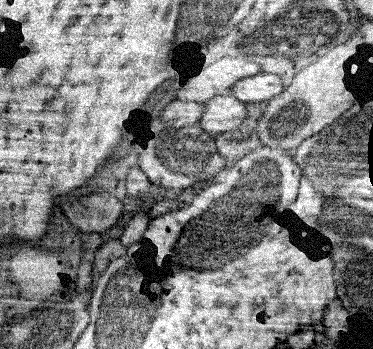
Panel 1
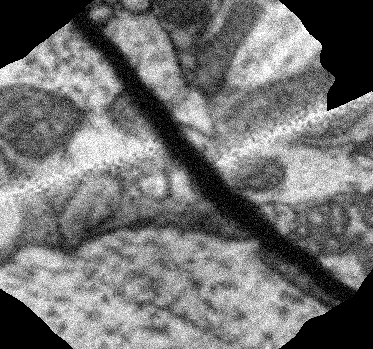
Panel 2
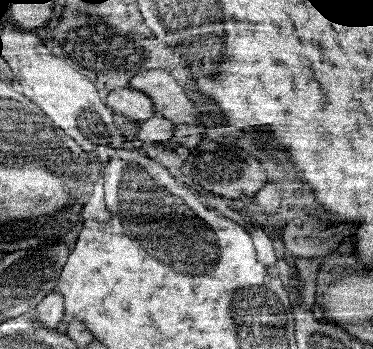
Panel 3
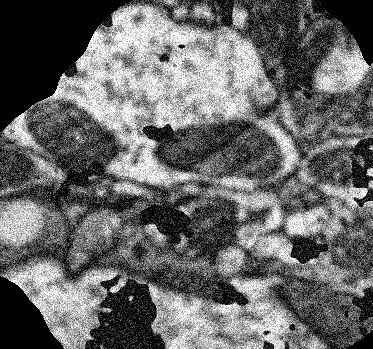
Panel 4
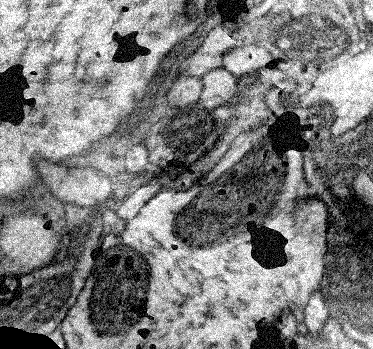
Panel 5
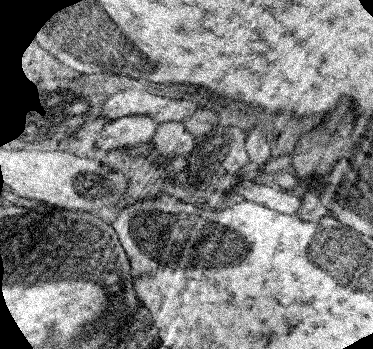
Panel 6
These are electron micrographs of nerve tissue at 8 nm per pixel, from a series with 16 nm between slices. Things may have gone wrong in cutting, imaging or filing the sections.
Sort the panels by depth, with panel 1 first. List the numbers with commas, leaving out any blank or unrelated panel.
1, 2, 3, 4, 5, 6

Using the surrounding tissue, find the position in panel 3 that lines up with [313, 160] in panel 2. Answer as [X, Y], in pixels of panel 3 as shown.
[50, 101]

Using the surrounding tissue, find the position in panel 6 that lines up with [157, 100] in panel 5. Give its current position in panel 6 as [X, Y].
[223, 112]

